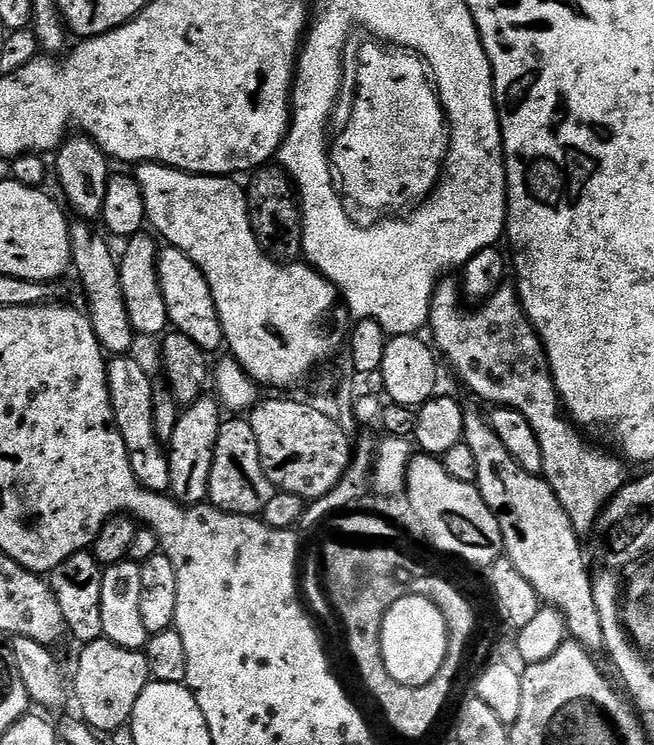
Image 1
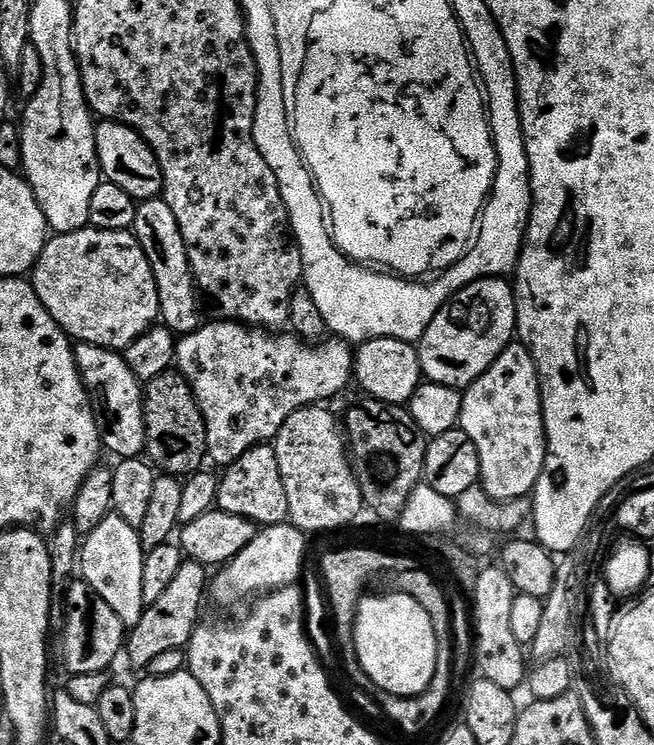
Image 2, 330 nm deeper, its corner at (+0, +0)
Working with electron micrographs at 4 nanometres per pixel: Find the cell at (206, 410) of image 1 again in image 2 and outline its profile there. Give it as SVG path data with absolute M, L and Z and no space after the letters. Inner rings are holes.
M185 560L174 574L173 581L170 582L165 593L158 598L157 602L145 607L145 612L138 622L138 626L129 631L125 641L125 653L131 664L147 669L154 658L158 658L163 651L174 649L185 649L193 633L197 631L197 622L200 618L202 600L206 598L208 590L209 575L207 567L196 560Z

